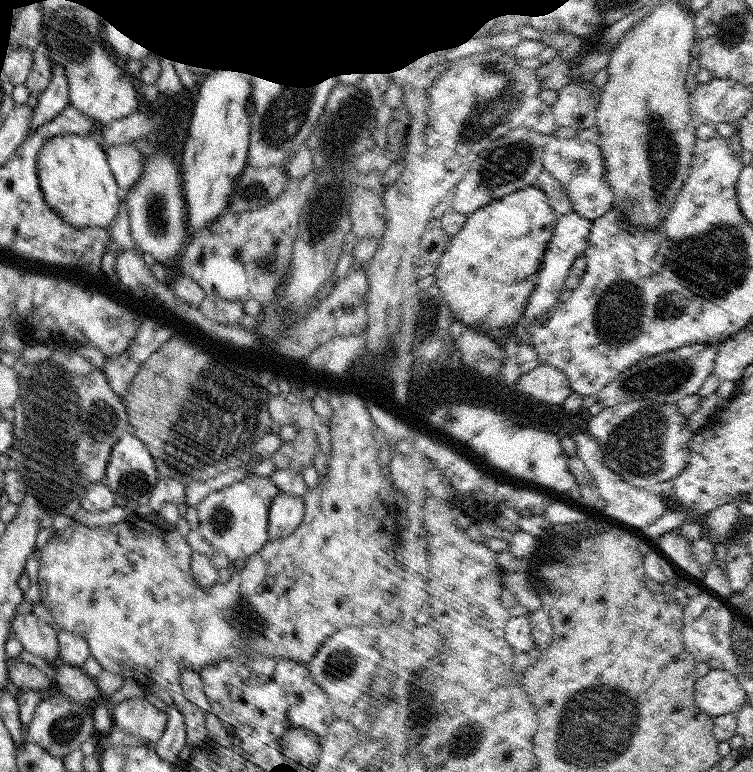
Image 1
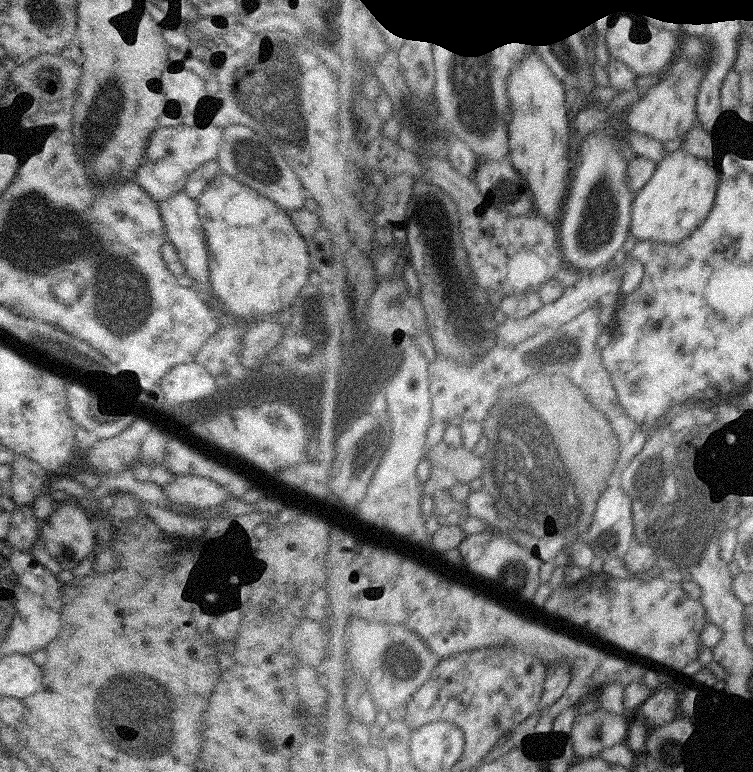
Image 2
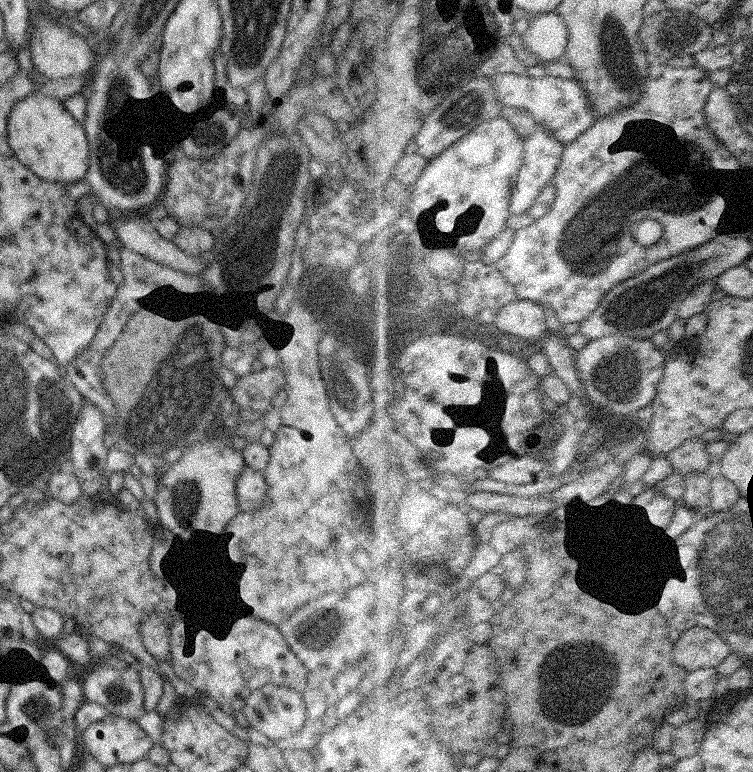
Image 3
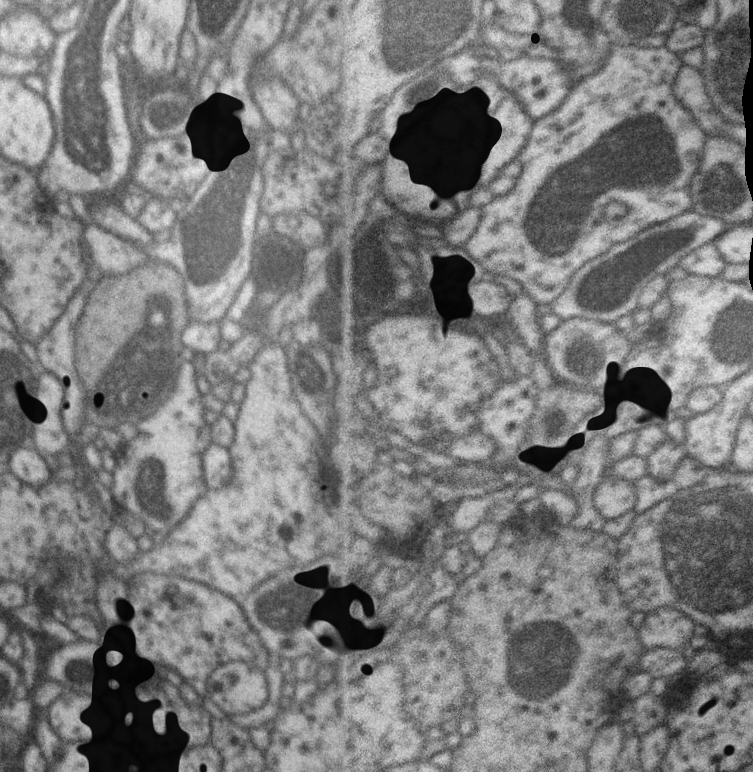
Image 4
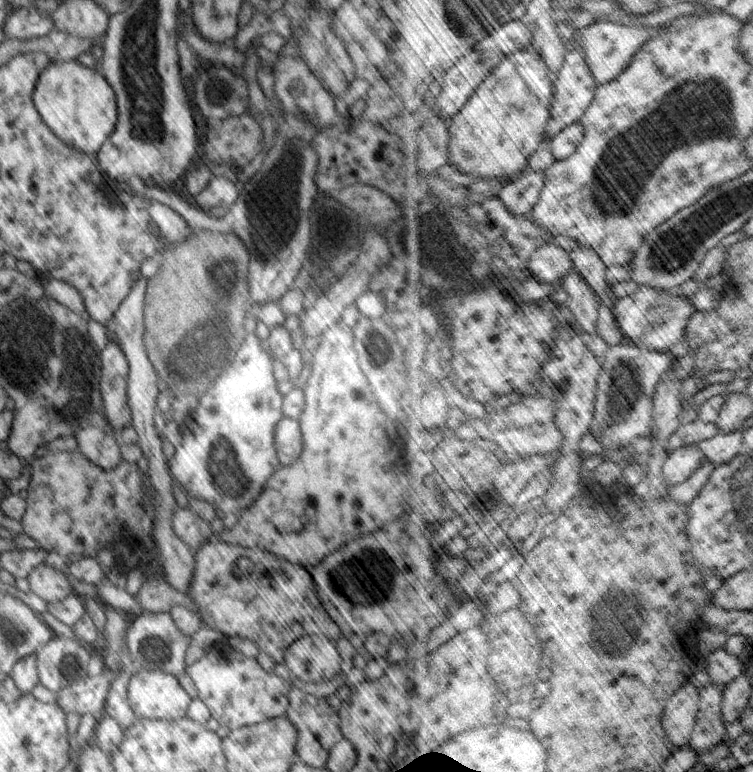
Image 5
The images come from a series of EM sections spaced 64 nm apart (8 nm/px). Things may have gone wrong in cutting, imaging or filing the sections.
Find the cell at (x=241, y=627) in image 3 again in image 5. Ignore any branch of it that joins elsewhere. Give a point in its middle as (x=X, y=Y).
(x=243, y=591)

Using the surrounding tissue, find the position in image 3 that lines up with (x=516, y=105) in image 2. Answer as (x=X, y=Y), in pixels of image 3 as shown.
(x=209, y=46)

